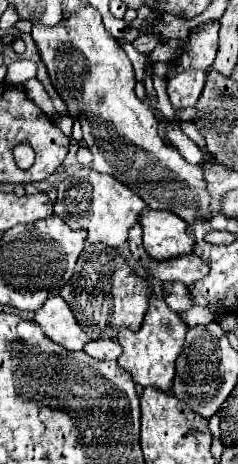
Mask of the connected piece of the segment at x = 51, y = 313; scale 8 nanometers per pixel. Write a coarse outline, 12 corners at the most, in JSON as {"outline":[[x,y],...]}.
{"outline":[[61,296],[33,320],[55,344],[83,350],[87,334]]}

